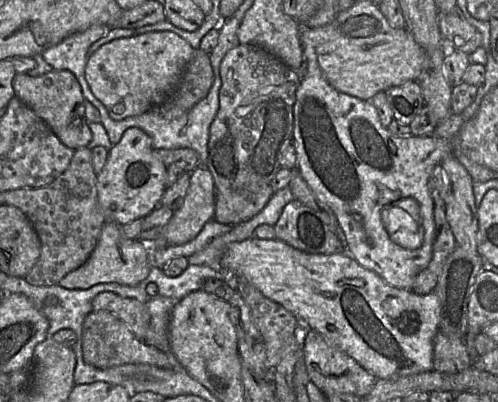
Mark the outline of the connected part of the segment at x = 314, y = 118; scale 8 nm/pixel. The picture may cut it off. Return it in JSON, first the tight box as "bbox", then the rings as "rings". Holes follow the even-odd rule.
{"bbox":[293,44,452,290],"rings":[[[304,44],[304,50],[302,50],[302,69],[298,71],[300,75],[300,85],[296,91],[296,101],[293,107],[294,116],[294,129],[293,129],[293,139],[295,143],[296,153],[297,153],[297,170],[309,185],[311,190],[317,196],[317,198],[327,205],[333,211],[336,216],[337,222],[342,229],[345,240],[346,248],[349,254],[358,262],[362,267],[371,270],[378,274],[386,283],[390,286],[396,287],[403,290],[411,290],[412,285],[416,279],[416,276],[420,271],[425,269],[432,259],[432,249],[435,237],[435,221],[434,221],[434,202],[432,196],[429,192],[428,181],[433,169],[439,165],[442,160],[452,154],[452,142],[451,140],[445,140],[443,138],[437,138],[433,135],[431,136],[410,136],[410,137],[397,137],[393,135],[388,128],[382,126],[377,109],[368,100],[362,100],[360,98],[342,93],[334,89],[327,79],[325,78],[322,70],[319,67],[317,56],[314,49],[310,45]],[[401,198],[413,198],[417,201],[420,207],[420,215],[422,218],[422,223],[425,231],[424,240],[422,245],[414,250],[406,249],[400,245],[393,242],[383,223],[382,223],[382,211],[389,207],[398,207],[396,204],[391,204]]]}

